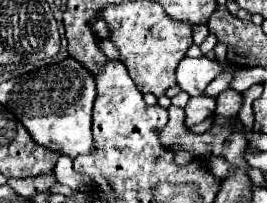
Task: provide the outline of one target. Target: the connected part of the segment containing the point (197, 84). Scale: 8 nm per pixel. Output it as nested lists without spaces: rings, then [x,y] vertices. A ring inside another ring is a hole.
[[[185,57],[177,67],[177,85],[189,95],[201,95],[221,69],[225,69],[225,63],[211,61],[207,57]]]

